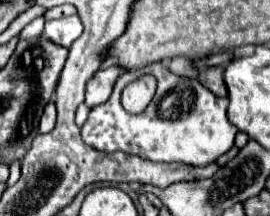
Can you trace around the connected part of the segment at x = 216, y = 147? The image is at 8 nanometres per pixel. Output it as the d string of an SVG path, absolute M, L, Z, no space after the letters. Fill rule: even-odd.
M154 62L154 64L148 64L140 70L126 70L116 80L112 96L108 98L108 102L94 106L90 110L90 116L88 116L86 124L82 126L82 140L88 146L94 146L96 150L102 150L102 152L120 150L120 152L134 154L134 156L140 156L140 158L152 160L152 162L178 162L178 164L188 164L188 166L208 166L208 164L216 162L224 152L228 152L234 146L234 136L238 130L236 130L236 126L232 126L228 122L226 108L228 108L228 98L214 96L196 78L184 78L184 76L172 74L164 62ZM142 74L156 76L156 80L158 80L156 94L142 114L128 114L120 104L120 86L130 84L134 78L138 78Z

